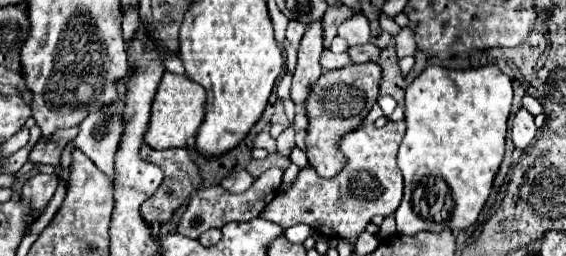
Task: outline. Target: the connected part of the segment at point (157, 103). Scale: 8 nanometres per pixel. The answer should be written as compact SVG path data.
M165 73L161 85L157 89L153 109L151 109L151 123L145 135L145 143L153 149L169 149L169 147L185 147L191 137L195 137L201 121L205 115L205 89L185 75Z

